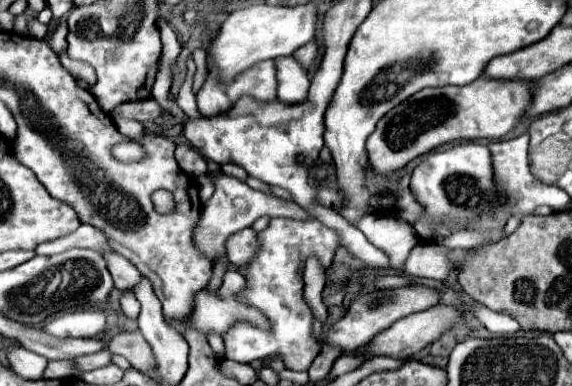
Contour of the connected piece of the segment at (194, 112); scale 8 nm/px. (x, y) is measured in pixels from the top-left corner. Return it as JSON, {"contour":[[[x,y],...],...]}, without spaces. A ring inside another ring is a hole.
{"contour":[[[190,56],[187,61],[187,73],[185,82],[182,84],[178,95],[176,97],[176,103],[178,106],[186,113],[189,118],[200,118],[200,115],[197,103],[196,103],[196,96],[193,93],[192,86],[193,86],[193,77],[196,72],[196,65],[195,62]]]}

